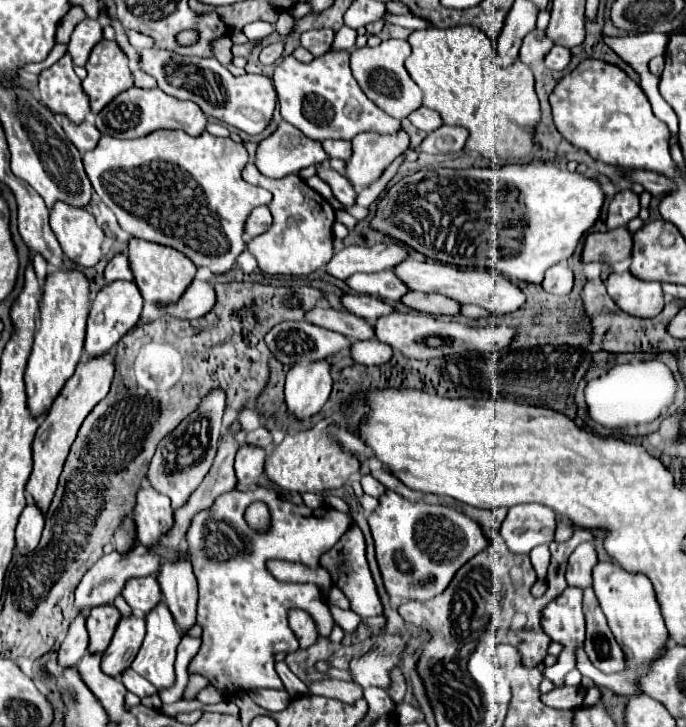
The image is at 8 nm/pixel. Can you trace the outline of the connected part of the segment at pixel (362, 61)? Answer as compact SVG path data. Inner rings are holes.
M388 39L388 41L382 41L378 47L366 45L362 49L350 51L350 69L360 89L366 93L370 101L374 101L382 111L386 111L394 119L404 119L422 105L422 91L406 73L406 67L404 67L404 61L408 55L410 55L410 45L404 39Z

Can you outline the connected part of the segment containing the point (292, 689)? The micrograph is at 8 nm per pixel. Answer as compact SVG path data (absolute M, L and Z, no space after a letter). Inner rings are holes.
M284 661L276 663L276 671L278 671L278 675L280 675L282 683L284 683L284 689L288 691L290 697L302 697L302 695L308 695L310 693L308 687L288 669L288 665Z

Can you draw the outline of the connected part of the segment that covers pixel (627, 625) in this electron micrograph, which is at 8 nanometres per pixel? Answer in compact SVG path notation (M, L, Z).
M598 563L592 571L594 577L594 593L600 601L600 607L608 619L608 625L614 633L614 637L618 639L618 645L624 651L626 657L626 669L622 673L614 673L614 675L602 675L598 669L592 669L592 663L588 661L586 653L582 649L578 649L576 657L578 657L578 671L582 675L588 675L596 685L606 687L610 691L614 691L620 697L636 697L642 695L642 691L638 689L638 683L642 677L646 677L646 673L652 669L656 659L664 657L664 649L668 647L668 629L664 623L664 617L660 613L660 605L656 599L656 593L652 589L652 583L644 577L644 575L632 575L628 571L624 571L618 563Z

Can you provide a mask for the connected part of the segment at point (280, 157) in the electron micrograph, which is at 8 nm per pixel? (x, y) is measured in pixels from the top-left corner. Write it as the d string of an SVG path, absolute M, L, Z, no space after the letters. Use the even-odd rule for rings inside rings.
M282 121L270 137L260 141L256 149L256 167L266 177L286 177L326 159L328 155L320 141L304 137L286 121Z

